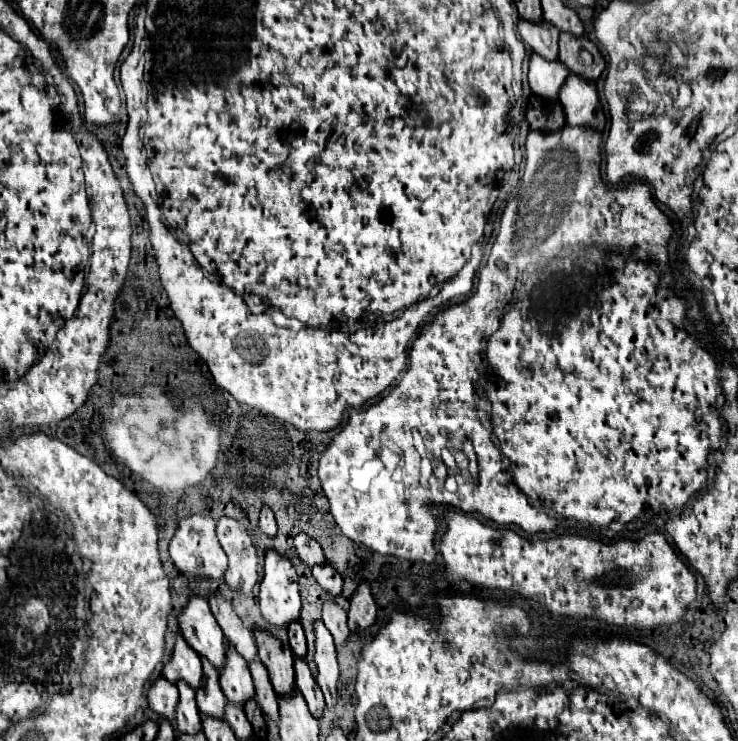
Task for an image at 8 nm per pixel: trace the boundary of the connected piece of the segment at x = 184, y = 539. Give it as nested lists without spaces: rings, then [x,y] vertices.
[[[192,514],[188,518],[182,518],[178,522],[176,534],[170,540],[170,558],[182,572],[194,572],[194,574],[206,574],[210,578],[222,578],[228,558],[216,538],[216,520],[208,514]]]

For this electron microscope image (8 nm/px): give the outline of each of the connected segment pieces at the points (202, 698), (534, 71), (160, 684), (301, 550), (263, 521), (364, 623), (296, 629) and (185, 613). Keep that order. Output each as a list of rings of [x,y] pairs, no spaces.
[[[202,658],[202,668],[204,668],[204,682],[202,682],[200,690],[196,690],[198,708],[204,714],[210,714],[214,718],[222,718],[224,706],[228,700],[224,698],[224,692],[218,684],[218,670],[212,668],[206,658]]]
[[[532,54],[530,58],[530,72],[528,72],[530,88],[534,94],[542,96],[544,100],[558,98],[560,86],[564,84],[568,74],[570,70],[560,60],[548,62],[546,58],[540,58],[538,54]]]
[[[160,676],[148,690],[146,698],[148,698],[148,706],[156,714],[168,718],[174,724],[174,718],[176,718],[174,714],[176,714],[176,704],[178,704],[178,688],[174,682],[168,682],[166,678]]]
[[[300,532],[300,534],[294,538],[294,546],[296,546],[296,550],[298,550],[300,560],[302,560],[304,564],[308,564],[310,568],[316,566],[316,564],[324,564],[326,558],[324,558],[324,554],[322,554],[320,544],[318,544],[314,538],[310,538],[308,534]]]
[[[262,506],[260,510],[260,528],[266,536],[276,536],[276,520],[268,506]]]
[[[362,580],[356,588],[356,592],[350,598],[350,608],[348,608],[348,628],[352,632],[364,630],[372,626],[376,620],[376,602],[372,598],[370,586],[366,580]]]
[[[292,622],[292,626],[288,628],[288,640],[292,646],[292,652],[298,656],[306,656],[306,636],[304,630],[300,626],[300,622]]]
[[[192,596],[178,612],[178,626],[186,638],[186,642],[200,654],[206,656],[216,668],[224,664],[226,644],[224,634],[210,612],[208,602],[202,596]]]

